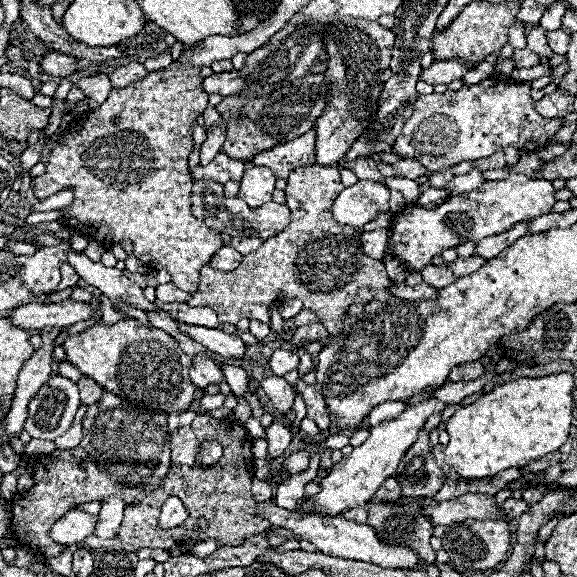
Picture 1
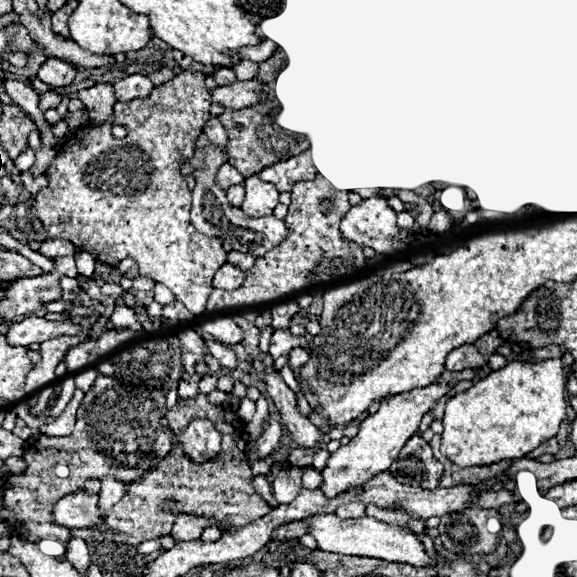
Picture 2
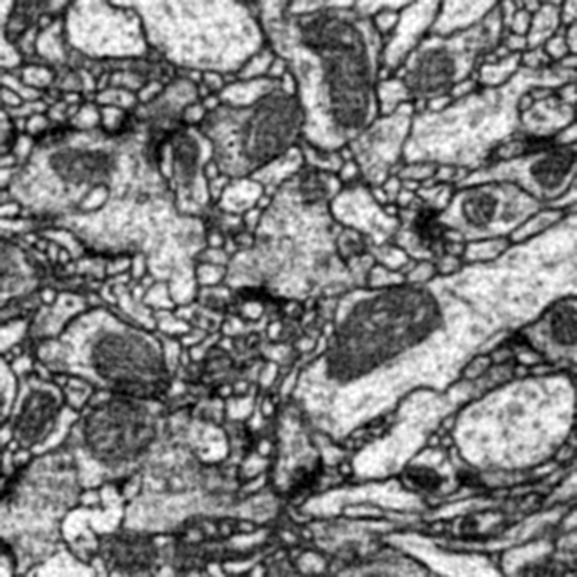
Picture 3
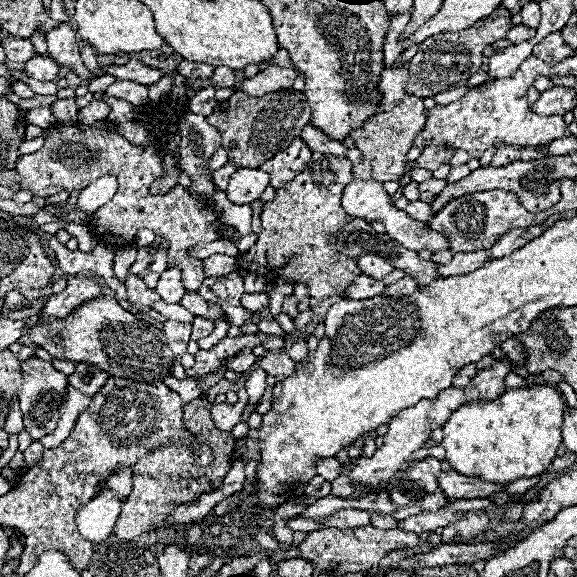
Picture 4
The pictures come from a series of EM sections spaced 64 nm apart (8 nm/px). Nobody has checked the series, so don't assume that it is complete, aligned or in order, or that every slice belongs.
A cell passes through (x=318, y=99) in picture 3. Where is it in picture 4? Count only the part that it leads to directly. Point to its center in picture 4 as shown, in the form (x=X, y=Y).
(x=338, y=45)

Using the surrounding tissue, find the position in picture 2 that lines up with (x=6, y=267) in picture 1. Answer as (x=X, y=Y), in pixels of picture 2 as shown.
(x=11, y=283)

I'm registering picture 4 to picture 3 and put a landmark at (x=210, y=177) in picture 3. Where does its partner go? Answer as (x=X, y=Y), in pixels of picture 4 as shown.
(x=220, y=168)

